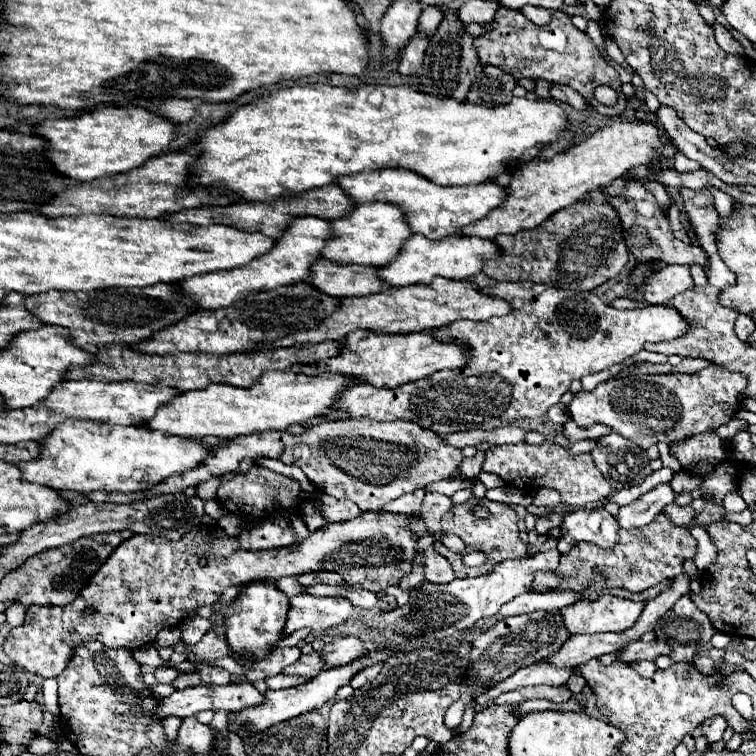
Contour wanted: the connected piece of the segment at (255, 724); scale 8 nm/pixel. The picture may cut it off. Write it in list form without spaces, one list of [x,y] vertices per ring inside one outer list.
[[[390,647],[374,649],[374,651],[366,653],[364,657],[356,659],[356,661],[352,661],[352,663],[348,663],[348,665],[338,665],[338,667],[326,669],[326,671],[322,671],[320,675],[312,677],[310,681],[306,681],[306,683],[302,683],[302,685],[296,685],[296,687],[290,687],[290,689],[282,689],[282,691],[272,691],[272,689],[268,689],[268,691],[266,691],[266,699],[264,699],[264,703],[262,703],[260,707],[250,707],[248,711],[240,711],[240,713],[236,713],[236,715],[228,715],[228,725],[230,725],[230,729],[232,729],[234,733],[238,733],[240,737],[246,737],[248,733],[242,733],[242,731],[240,731],[242,725],[248,725],[248,731],[254,733],[254,731],[268,729],[268,727],[272,727],[272,725],[276,725],[276,723],[280,723],[280,721],[288,721],[288,719],[292,719],[292,717],[296,717],[296,715],[302,715],[302,713],[308,713],[308,711],[318,711],[326,701],[332,701],[332,699],[336,697],[336,691],[338,691],[342,685],[348,685],[350,679],[352,679],[358,671],[362,671],[362,669],[366,669],[366,667],[370,667],[370,665],[376,665],[376,663],[384,663],[388,657],[396,655],[396,651],[398,651],[398,649],[390,649]]]

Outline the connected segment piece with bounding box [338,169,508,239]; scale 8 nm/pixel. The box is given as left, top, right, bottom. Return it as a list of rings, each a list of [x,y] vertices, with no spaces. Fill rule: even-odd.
[[[382,169],[378,173],[348,175],[346,179],[340,179],[338,185],[344,187],[344,191],[348,191],[348,195],[356,199],[356,203],[384,201],[384,203],[400,205],[408,215],[408,223],[412,231],[426,235],[428,239],[444,239],[450,235],[460,235],[462,227],[486,217],[492,209],[500,207],[508,197],[508,189],[494,181],[480,183],[480,185],[444,187],[408,169]]]

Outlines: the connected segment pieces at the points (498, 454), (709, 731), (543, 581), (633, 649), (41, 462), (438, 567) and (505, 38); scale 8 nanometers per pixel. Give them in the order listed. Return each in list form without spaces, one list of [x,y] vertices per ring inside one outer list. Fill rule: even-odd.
[[[526,441],[516,445],[494,445],[488,447],[484,453],[484,471],[496,473],[500,479],[504,479],[508,485],[532,493],[534,487],[550,487],[556,489],[566,505],[574,507],[586,507],[586,503],[594,503],[598,499],[604,499],[610,495],[612,487],[606,483],[606,479],[600,479],[600,471],[592,461],[590,453],[572,455],[568,449],[564,449],[558,443],[544,441],[540,445],[530,445]]]
[[[708,717],[708,719],[704,719],[704,721],[700,723],[700,731],[702,731],[702,735],[706,737],[708,743],[720,741],[726,727],[728,727],[726,721],[720,719],[720,717]]]
[[[546,571],[546,573],[536,575],[536,579],[534,579],[534,583],[532,583],[532,591],[536,591],[536,593],[544,593],[544,591],[556,587],[556,585],[558,585],[558,579],[554,577],[554,573]]]
[[[638,639],[634,643],[624,645],[618,651],[618,661],[622,661],[622,663],[634,663],[634,661],[640,661],[640,659],[654,661],[658,655],[670,655],[670,647],[666,643],[662,643],[662,641],[644,643],[644,641]]]
[[[82,419],[64,421],[52,435],[40,441],[44,445],[42,457],[28,463],[18,463],[20,471],[26,475],[28,481],[36,481],[40,485],[48,485],[60,491],[78,491],[78,493],[92,493],[92,491],[148,491],[150,487],[166,481],[172,475],[182,475],[190,469],[200,467],[204,459],[212,455],[212,447],[180,435],[164,435],[160,431],[148,427],[124,427],[124,425],[110,425],[110,423],[94,423]]]
[[[434,547],[424,549],[422,553],[424,557],[424,577],[430,583],[448,583],[454,579],[454,571],[448,563],[446,557],[442,557],[440,553],[436,553]]]
[[[500,7],[496,11],[496,27],[476,39],[478,59],[484,65],[496,65],[502,71],[508,71],[516,79],[546,79],[550,83],[562,83],[576,89],[590,105],[594,105],[604,115],[620,115],[626,107],[626,97],[618,95],[618,103],[608,107],[594,99],[594,89],[598,85],[610,85],[620,93],[620,75],[618,71],[606,63],[594,45],[594,41],[584,33],[578,31],[570,17],[562,11],[552,11],[552,19],[548,25],[536,25],[526,19],[516,9]]]

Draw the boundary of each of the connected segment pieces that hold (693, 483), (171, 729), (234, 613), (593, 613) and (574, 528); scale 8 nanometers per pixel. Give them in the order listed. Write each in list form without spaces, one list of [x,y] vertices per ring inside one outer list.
[[[680,471],[680,473],[676,473],[676,475],[672,477],[670,487],[674,489],[676,495],[680,495],[680,493],[684,493],[684,491],[690,493],[690,491],[694,491],[694,489],[698,487],[698,479],[696,479],[696,475],[688,475],[686,471]]]
[[[170,715],[170,717],[166,717],[166,719],[164,719],[164,731],[168,733],[168,737],[170,737],[170,739],[172,739],[172,737],[176,737],[176,733],[178,733],[180,725],[182,725],[182,719],[180,719],[180,717],[176,717],[176,715]]]
[[[270,581],[248,583],[248,587],[224,609],[226,639],[232,653],[248,657],[250,661],[266,659],[274,645],[284,637],[284,625],[288,617],[288,597],[276,589]]]
[[[604,595],[596,603],[578,601],[572,607],[564,607],[560,613],[564,617],[566,629],[576,633],[602,633],[602,631],[626,631],[638,621],[644,601],[630,601],[612,595]]]
[[[580,509],[564,517],[560,525],[558,551],[566,555],[576,543],[588,541],[600,547],[614,547],[618,543],[618,523],[616,519],[602,509]]]

